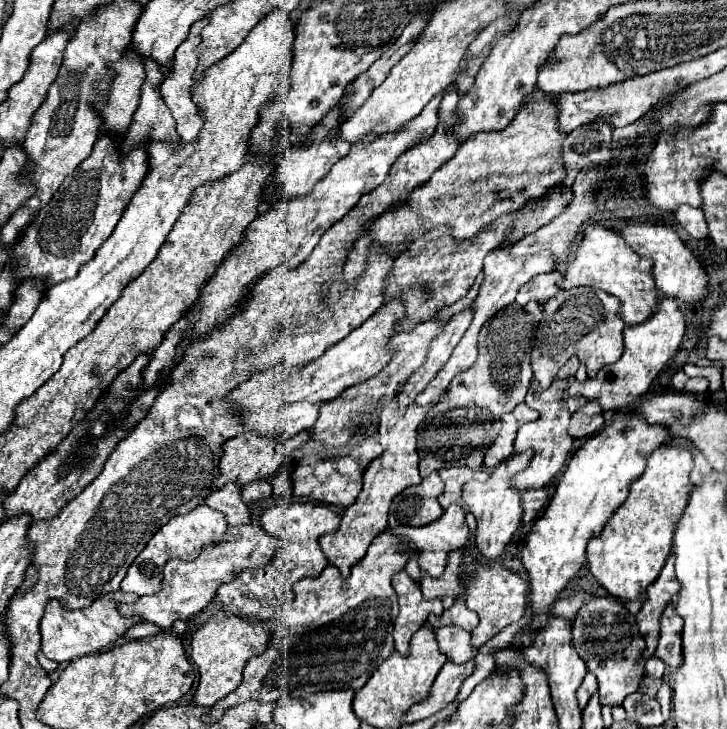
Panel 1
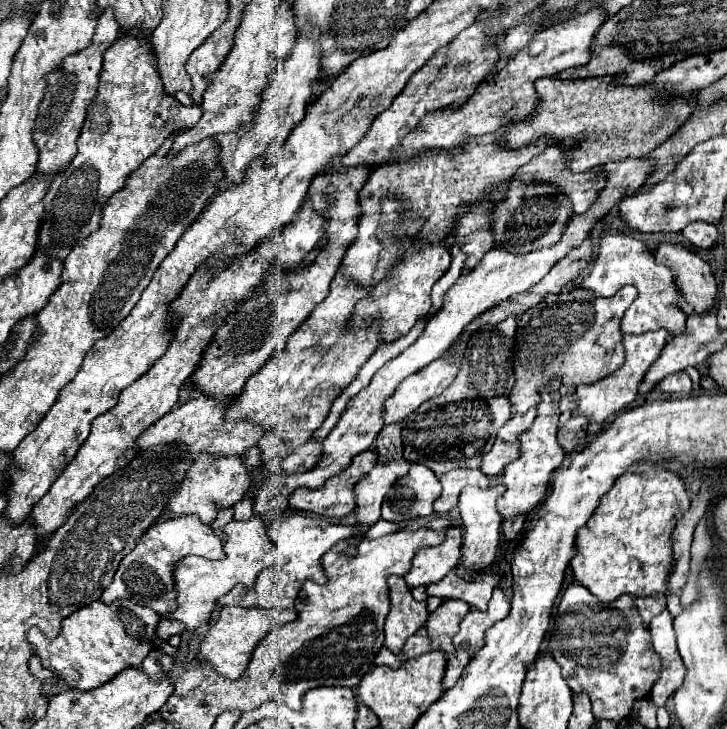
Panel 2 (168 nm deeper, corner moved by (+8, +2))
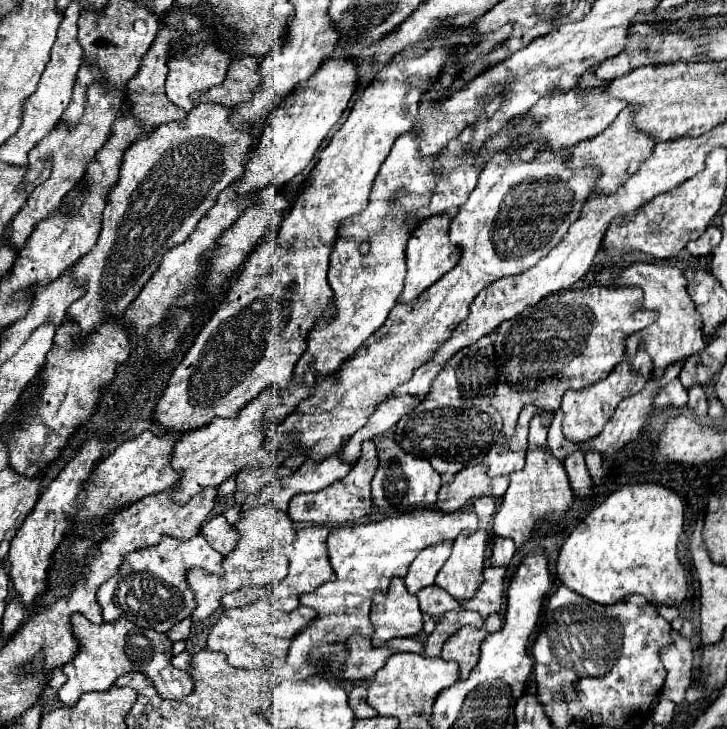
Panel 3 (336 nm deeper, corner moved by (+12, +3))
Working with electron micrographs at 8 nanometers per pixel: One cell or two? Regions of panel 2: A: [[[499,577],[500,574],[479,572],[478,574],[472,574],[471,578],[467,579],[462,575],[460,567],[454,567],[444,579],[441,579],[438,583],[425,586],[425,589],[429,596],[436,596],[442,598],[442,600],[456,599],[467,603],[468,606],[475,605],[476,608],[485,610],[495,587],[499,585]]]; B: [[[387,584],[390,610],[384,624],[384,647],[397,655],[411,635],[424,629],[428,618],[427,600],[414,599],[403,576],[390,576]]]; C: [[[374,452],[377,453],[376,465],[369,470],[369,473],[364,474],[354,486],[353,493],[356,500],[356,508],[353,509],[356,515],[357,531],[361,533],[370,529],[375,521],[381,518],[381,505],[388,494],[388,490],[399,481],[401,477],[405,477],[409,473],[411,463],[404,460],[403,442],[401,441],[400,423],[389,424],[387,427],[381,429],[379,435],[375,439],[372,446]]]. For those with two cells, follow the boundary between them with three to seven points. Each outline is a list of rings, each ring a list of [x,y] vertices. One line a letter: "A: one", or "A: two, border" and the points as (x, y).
A: one
B: one
C: one

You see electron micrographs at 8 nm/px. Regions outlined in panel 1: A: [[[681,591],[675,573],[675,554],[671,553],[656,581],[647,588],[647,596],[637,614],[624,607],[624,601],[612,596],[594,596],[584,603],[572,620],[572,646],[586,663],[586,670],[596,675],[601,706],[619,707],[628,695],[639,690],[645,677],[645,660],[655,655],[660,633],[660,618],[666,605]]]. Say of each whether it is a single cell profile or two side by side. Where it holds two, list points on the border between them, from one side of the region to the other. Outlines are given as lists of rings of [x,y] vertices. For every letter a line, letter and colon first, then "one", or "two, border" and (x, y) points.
A: two, border (635, 614), (636, 626), (645, 643), (642, 655), (645, 659)

